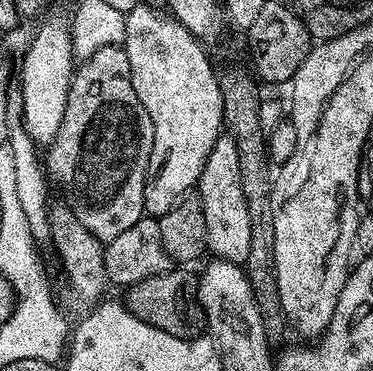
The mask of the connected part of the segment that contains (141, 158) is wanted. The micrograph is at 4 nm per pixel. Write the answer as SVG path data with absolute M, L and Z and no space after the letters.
M119 44L102 46L94 54L79 61L68 91L66 110L62 114L62 126L58 134L47 145L46 176L53 185L64 184L69 192L67 207L102 242L118 238L122 230L130 230L134 222L146 215L144 211L144 191L152 168L152 147L154 146L154 122L146 114L146 106L138 102L134 94L134 82L130 78L130 58Z

